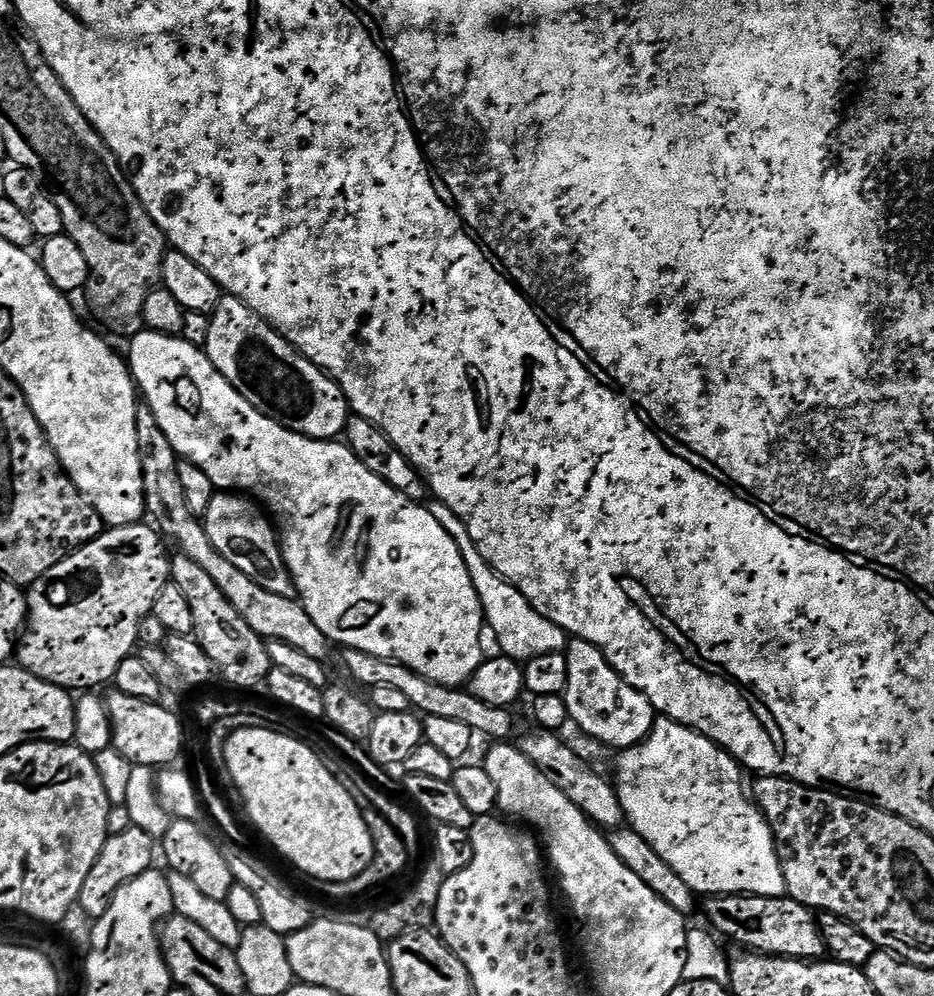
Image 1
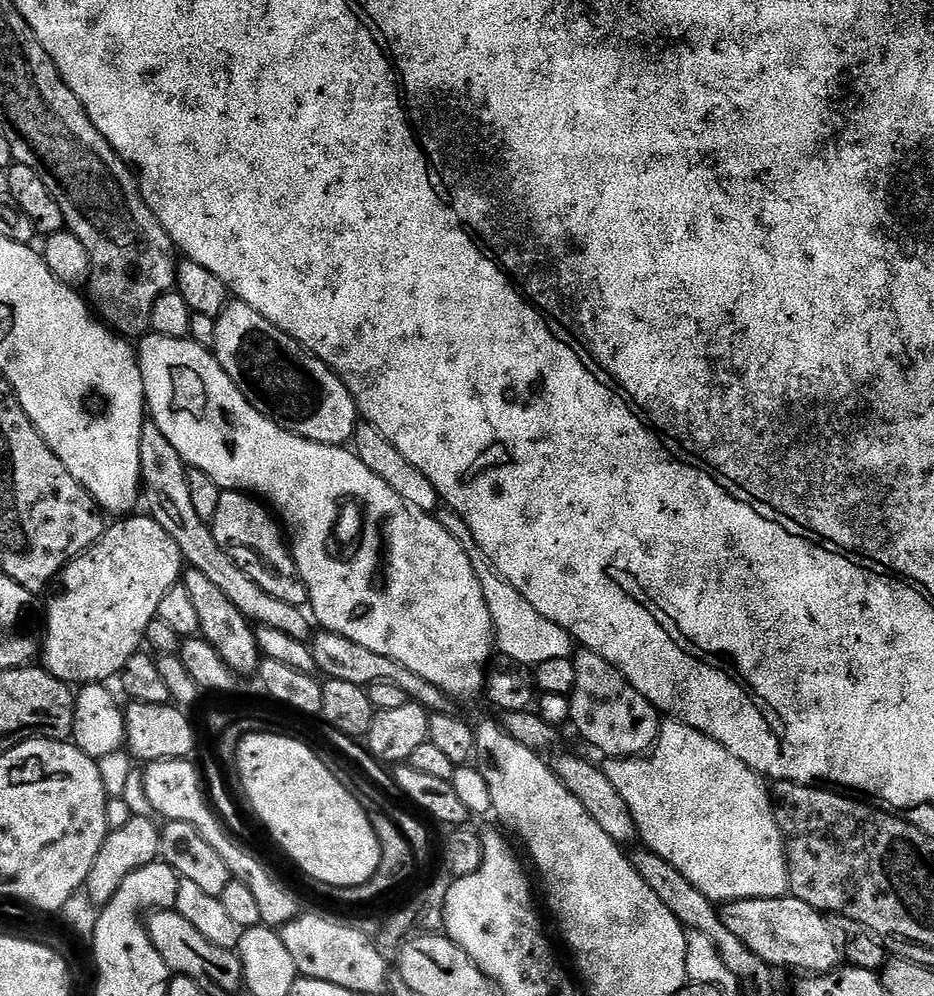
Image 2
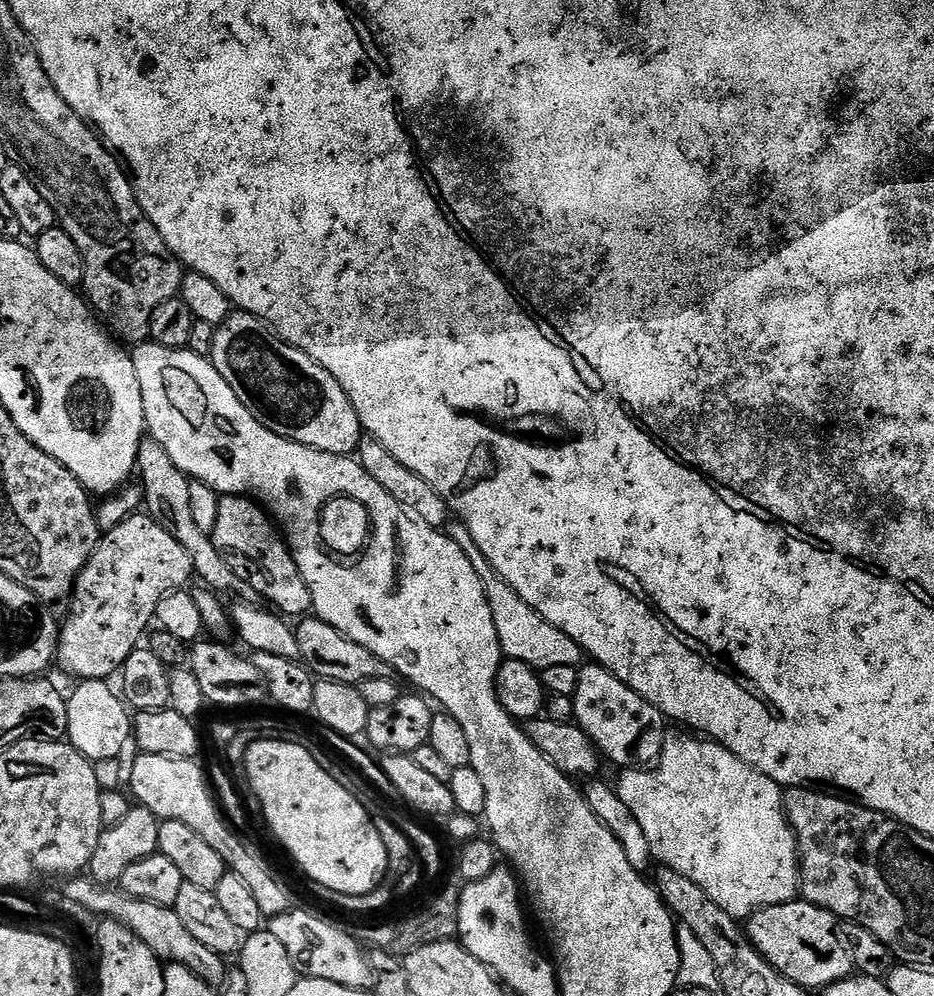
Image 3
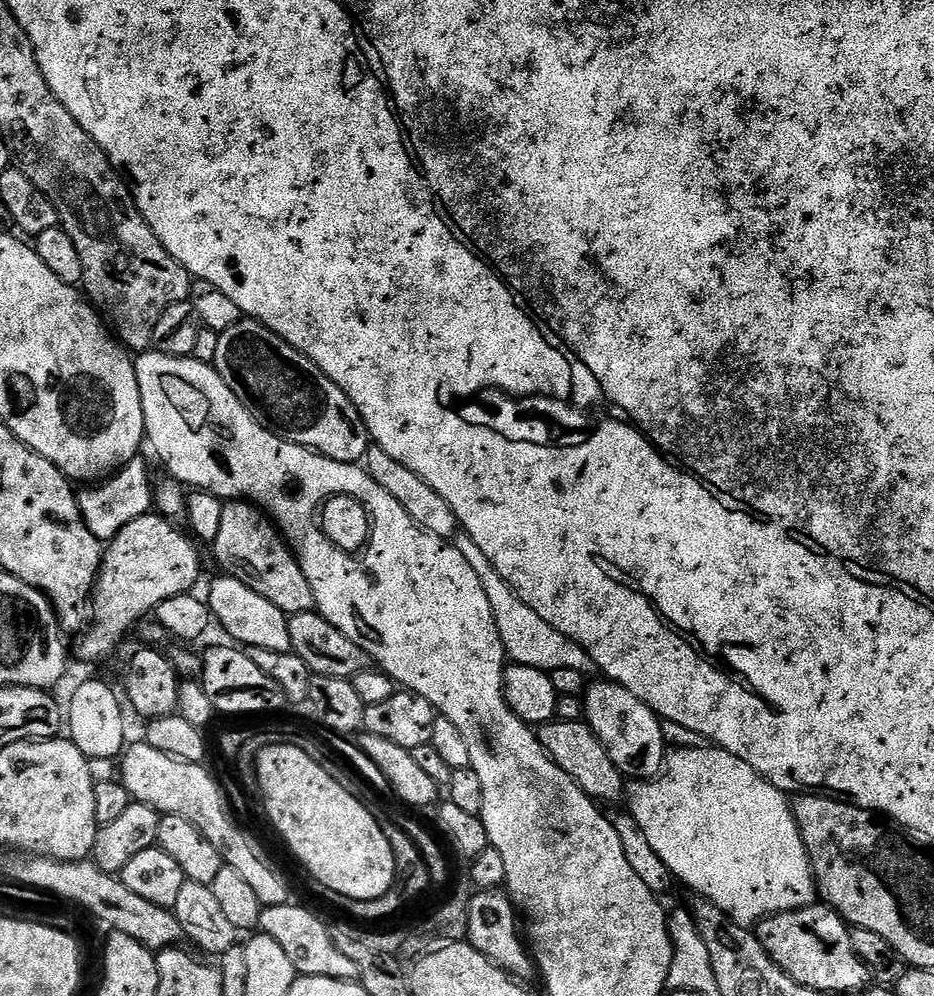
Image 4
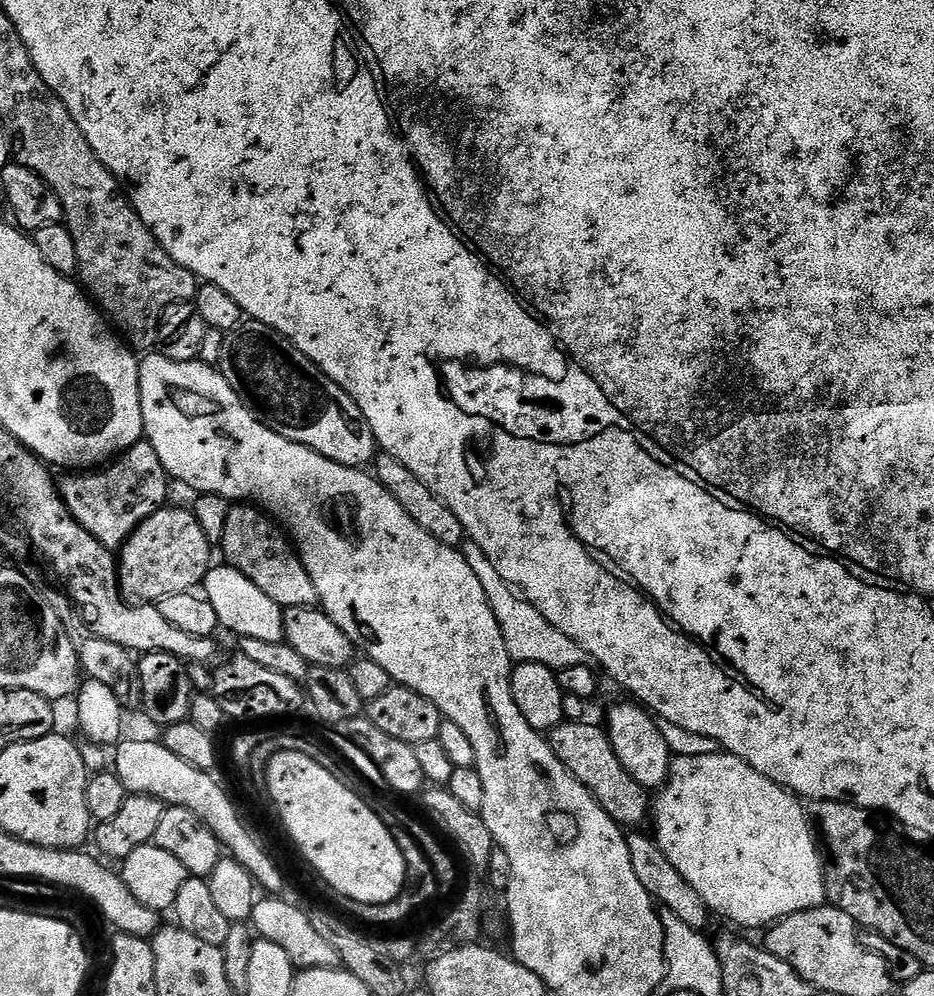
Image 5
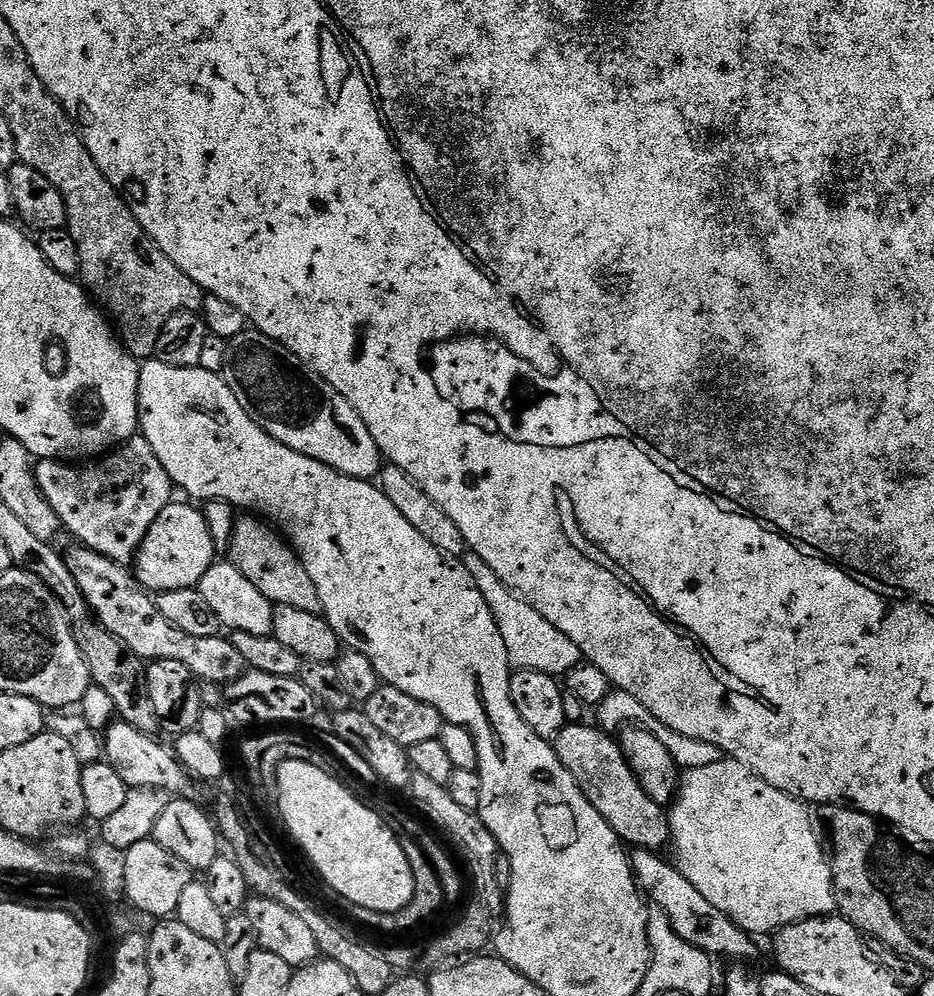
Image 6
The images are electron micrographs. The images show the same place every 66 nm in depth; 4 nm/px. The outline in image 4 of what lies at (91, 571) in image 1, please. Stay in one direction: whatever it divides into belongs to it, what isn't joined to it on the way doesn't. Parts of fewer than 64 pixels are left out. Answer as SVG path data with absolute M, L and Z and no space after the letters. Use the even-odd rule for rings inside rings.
M149 514L134 518L134 522L130 522L130 526L122 526L122 530L118 530L118 534L113 540L107 541L104 562L100 566L100 573L96 575L96 587L90 601L90 607L94 613L94 623L79 637L80 645L76 648L77 654L82 659L106 659L119 646L120 639L143 616L151 617L158 605L166 602L166 598L174 598L178 594L192 592L195 589L196 579L200 576L199 550L201 551L201 549L183 531L180 533L176 528L179 527L173 521L165 520L159 514Z

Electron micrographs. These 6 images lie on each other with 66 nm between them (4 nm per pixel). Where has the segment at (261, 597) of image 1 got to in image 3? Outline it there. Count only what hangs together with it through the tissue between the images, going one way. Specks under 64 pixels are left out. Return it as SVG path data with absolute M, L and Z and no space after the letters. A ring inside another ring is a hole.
M151 438L141 440L136 459L136 472L138 473L138 483L144 490L143 507L146 509L147 515L151 516L154 522L158 522L158 526L162 526L162 530L166 530L174 538L178 538L178 542L182 542L182 550L186 550L186 554L190 554L193 573L198 580L200 576L201 582L204 583L201 585L207 586L217 594L237 592L240 595L237 597L241 601L255 601L257 595L254 589L245 580L238 578L238 574L234 574L234 570L228 565L224 555L212 545L211 535L203 532L194 523L190 507L190 479L182 470L178 470L178 466L174 466L170 454L166 454L166 450L162 450L162 446L157 440Z

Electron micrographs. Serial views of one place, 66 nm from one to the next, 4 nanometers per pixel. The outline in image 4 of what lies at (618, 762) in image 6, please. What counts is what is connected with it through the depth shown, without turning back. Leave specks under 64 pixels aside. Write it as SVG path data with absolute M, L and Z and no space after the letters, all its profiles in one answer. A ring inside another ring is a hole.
M553 718L547 724L539 725L538 742L544 748L545 757L551 760L577 789L582 790L585 797L601 805L616 804L625 799L626 777L620 773L618 766L614 766L614 762L610 762L606 746L602 746L598 734L594 734L592 727L584 720L566 722Z

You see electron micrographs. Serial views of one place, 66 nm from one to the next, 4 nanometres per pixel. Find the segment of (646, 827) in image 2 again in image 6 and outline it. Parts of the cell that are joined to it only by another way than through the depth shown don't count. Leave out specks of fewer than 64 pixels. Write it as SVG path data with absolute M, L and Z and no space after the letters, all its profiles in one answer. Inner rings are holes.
M725 758L708 766L689 768L681 775L680 787L676 789L676 798L667 809L668 835L670 848L676 851L676 857L674 857L676 869L683 874L686 882L690 882L690 886L694 886L694 890L698 890L698 894L702 894L702 898L706 898L706 902L710 902L710 906L722 910L722 914L726 914L743 932L756 938L761 938L760 936L766 935L767 932L775 934L794 922L802 922L815 916L833 915L837 911L837 906L836 895L832 892L830 856L827 851L824 853L824 848L816 837L816 828L812 825L812 816L807 811L811 812L803 800L795 800L790 794L770 786L770 782L766 782L737 760Z

